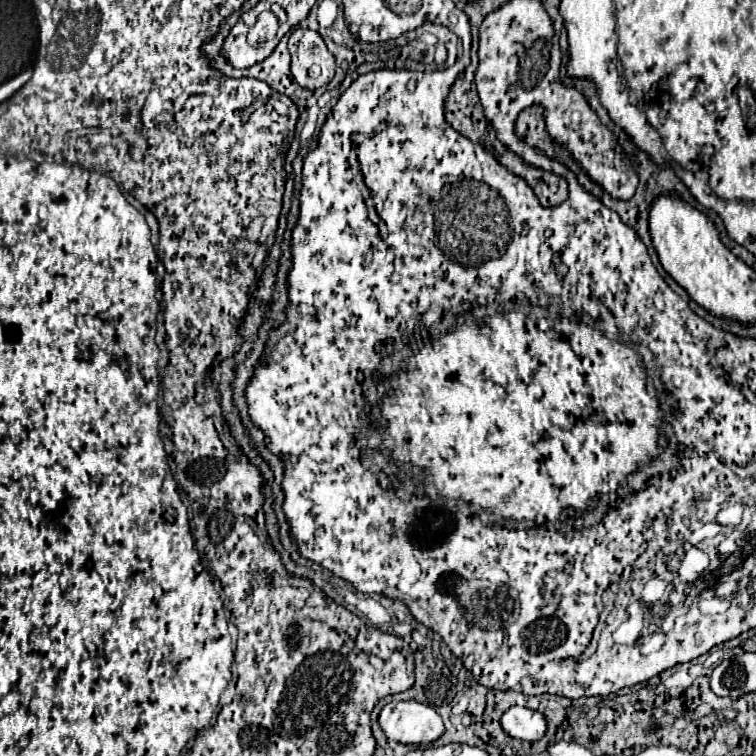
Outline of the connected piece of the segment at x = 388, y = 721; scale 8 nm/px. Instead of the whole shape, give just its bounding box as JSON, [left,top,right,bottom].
[378,701,444,745]

